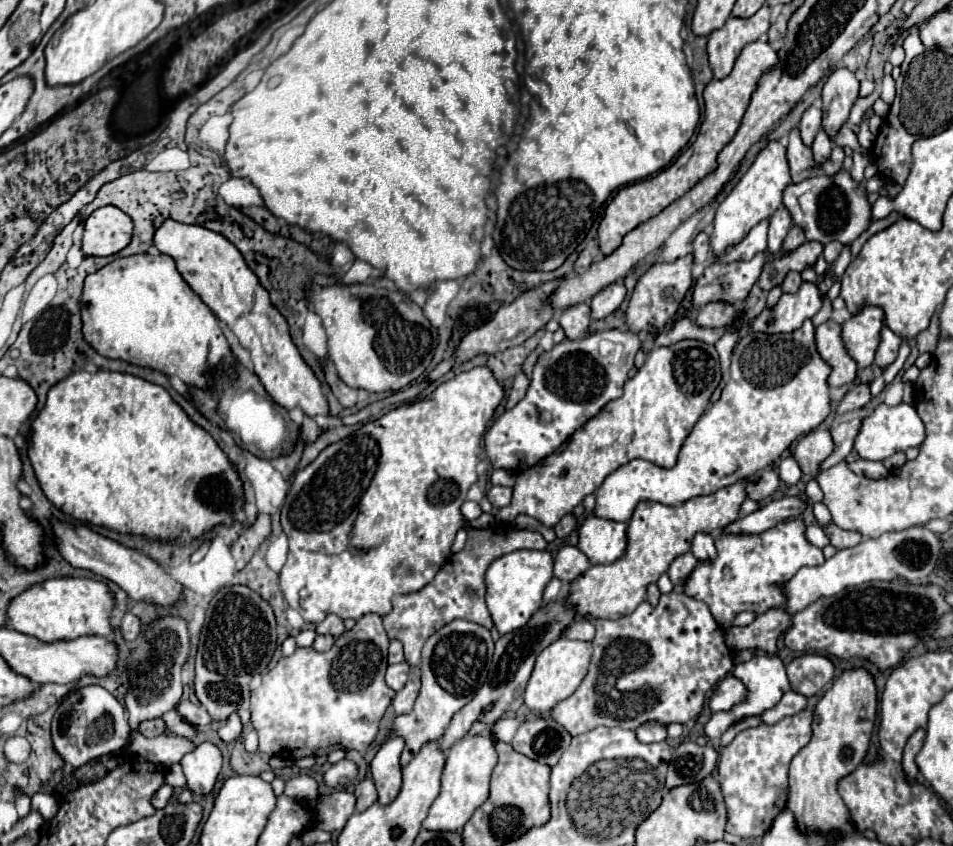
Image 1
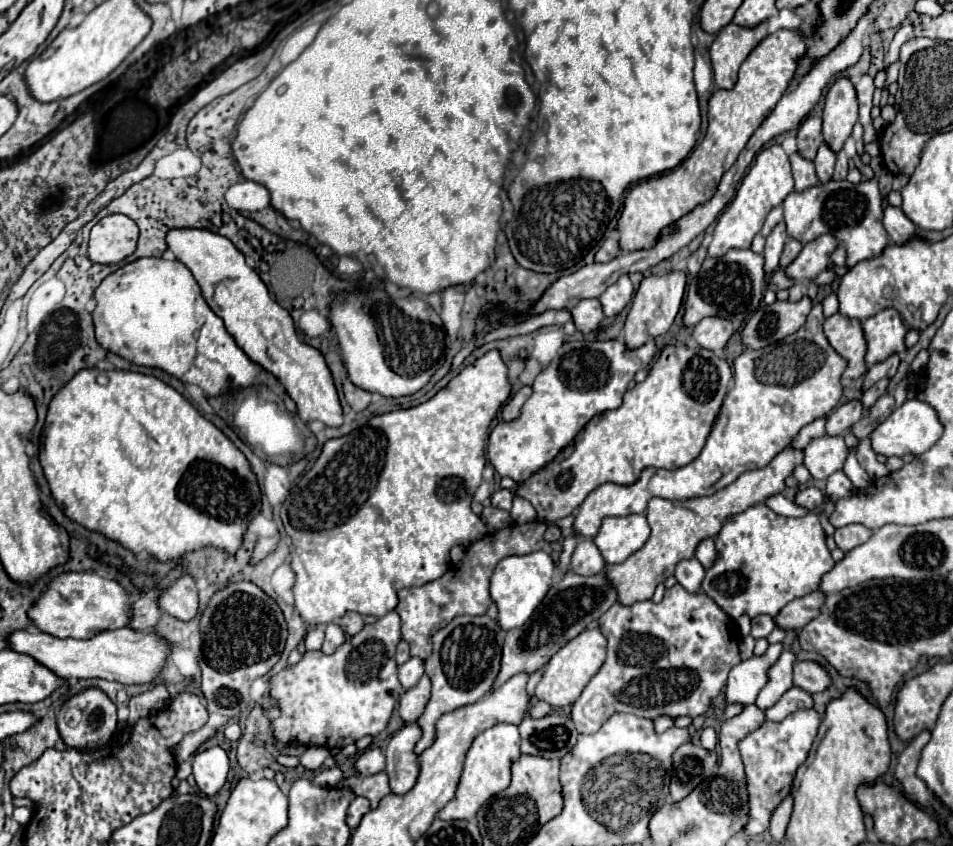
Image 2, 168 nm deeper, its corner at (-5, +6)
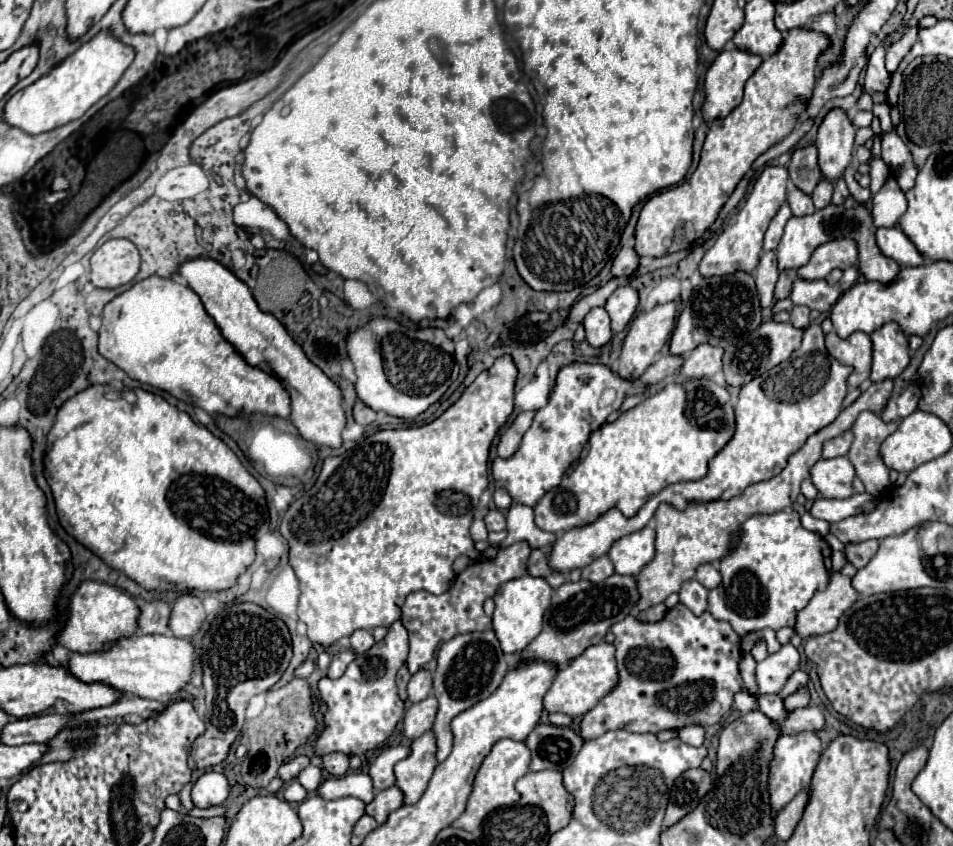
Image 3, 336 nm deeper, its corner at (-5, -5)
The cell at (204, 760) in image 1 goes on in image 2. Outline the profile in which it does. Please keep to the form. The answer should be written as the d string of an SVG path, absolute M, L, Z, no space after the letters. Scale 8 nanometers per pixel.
M218 745L198 751L192 759L192 769L194 769L192 775L196 779L198 789L210 797L226 783L228 769L230 769L228 755Z

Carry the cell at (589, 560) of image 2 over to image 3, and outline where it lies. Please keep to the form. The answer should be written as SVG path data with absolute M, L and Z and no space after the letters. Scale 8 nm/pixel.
M602 556L598 558L596 562L588 564L584 570L582 570L582 578L584 580L590 580L590 582L602 582L604 578L612 576L614 574L614 566L610 562L608 556Z

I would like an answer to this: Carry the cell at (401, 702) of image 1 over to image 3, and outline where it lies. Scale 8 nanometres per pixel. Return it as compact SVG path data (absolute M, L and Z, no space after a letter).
M430 694L426 700L422 700L418 704L412 704L404 716L406 738L416 740L416 738L420 738L420 734L428 732L434 724L436 710L438 710L438 700L434 698L434 694Z

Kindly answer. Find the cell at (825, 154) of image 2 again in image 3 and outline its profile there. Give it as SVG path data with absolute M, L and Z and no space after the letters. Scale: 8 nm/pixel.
M820 180L816 190L812 192L812 202L814 202L814 208L816 210L822 210L824 206L830 204L830 198L832 198L832 184L826 182L826 180Z

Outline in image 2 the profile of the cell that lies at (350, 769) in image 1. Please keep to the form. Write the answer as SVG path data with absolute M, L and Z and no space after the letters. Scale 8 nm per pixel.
M370 747L362 755L358 755L354 769L356 769L356 773L360 773L364 777L382 771L384 769L384 755L382 755L380 747Z

